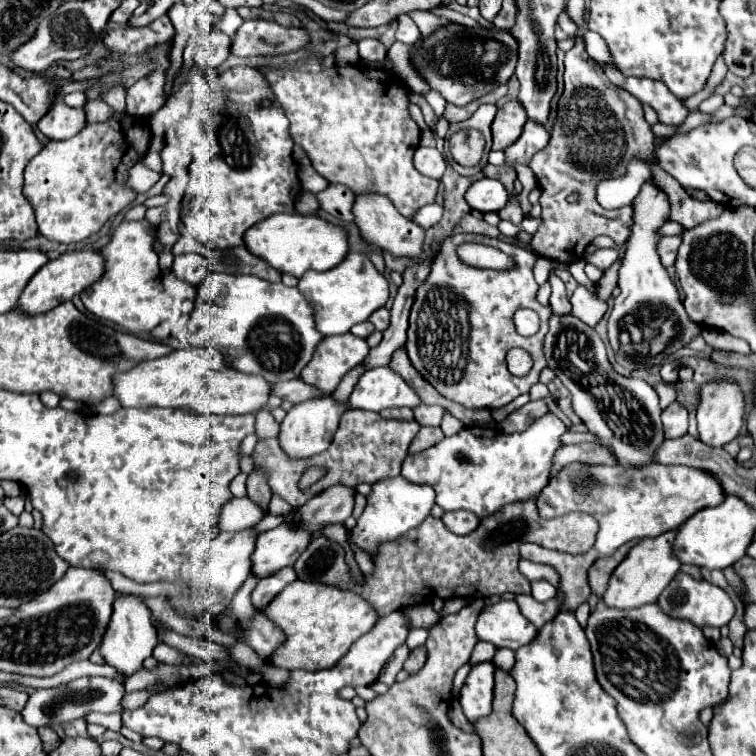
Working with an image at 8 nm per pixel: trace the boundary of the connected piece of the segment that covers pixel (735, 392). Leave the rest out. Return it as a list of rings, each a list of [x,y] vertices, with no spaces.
[[[732,381],[708,383],[700,391],[698,435],[710,447],[724,447],[738,437],[744,423],[744,397]]]

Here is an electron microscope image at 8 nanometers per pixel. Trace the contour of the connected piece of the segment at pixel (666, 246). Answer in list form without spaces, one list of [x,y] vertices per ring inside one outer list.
[[[662,237],[658,241],[658,253],[660,253],[660,261],[666,269],[670,269],[674,265],[674,257],[676,257],[676,251],[678,251],[678,245],[680,245],[680,237]]]

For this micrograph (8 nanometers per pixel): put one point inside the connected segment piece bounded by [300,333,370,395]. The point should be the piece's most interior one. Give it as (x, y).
(335, 356)

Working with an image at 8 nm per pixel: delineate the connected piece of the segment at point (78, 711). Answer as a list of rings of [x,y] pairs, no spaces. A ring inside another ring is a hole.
[[[80,677],[68,685],[56,689],[38,689],[28,697],[28,703],[22,709],[22,719],[32,727],[46,727],[64,721],[72,721],[76,717],[84,717],[90,711],[98,713],[122,713],[122,697],[124,683],[108,677]]]

